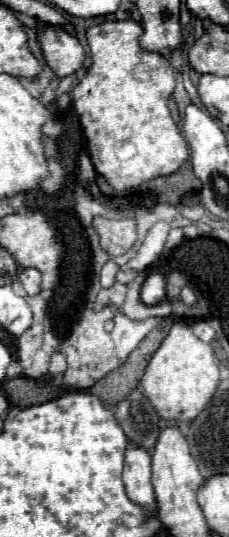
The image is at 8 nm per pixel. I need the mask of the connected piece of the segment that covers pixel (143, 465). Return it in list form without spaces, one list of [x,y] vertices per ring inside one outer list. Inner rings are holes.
[[[128,443],[122,479],[130,501],[138,503],[144,511],[154,515],[156,503],[154,503],[154,487],[150,483],[150,455],[146,449]]]

